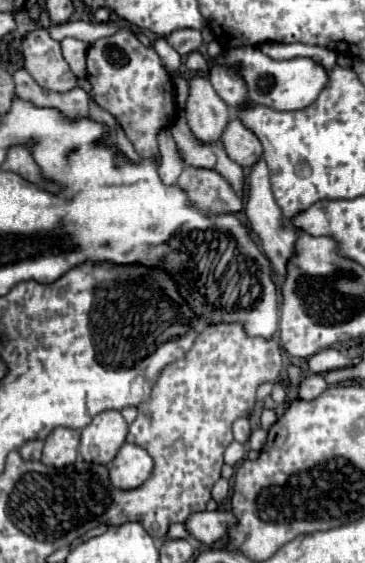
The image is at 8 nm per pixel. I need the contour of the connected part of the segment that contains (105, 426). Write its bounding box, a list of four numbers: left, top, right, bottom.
[79,411,127,465]

